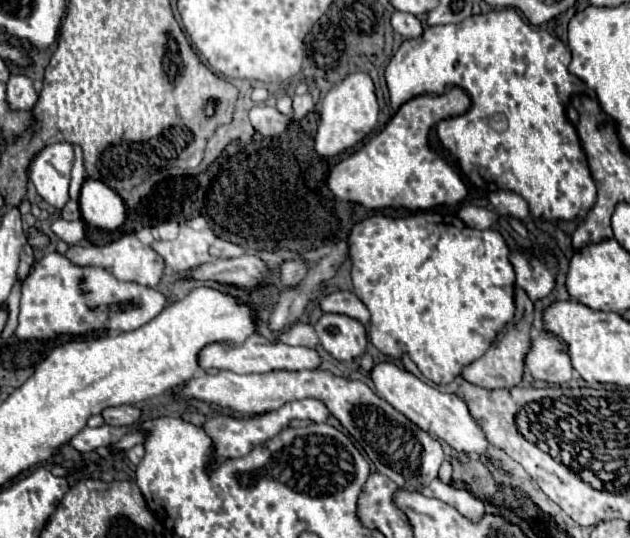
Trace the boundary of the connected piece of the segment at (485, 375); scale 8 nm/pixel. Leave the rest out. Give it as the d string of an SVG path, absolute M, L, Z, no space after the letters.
M516 288L514 300L516 300L514 320L494 340L494 344L490 346L490 350L482 358L474 360L472 364L468 364L462 370L462 376L468 382L482 386L482 388L512 388L512 386L520 384L520 380L524 376L524 358L526 358L526 352L530 350L530 326L532 326L532 320L534 320L534 306L532 306L532 300L526 296L526 292L522 288Z

